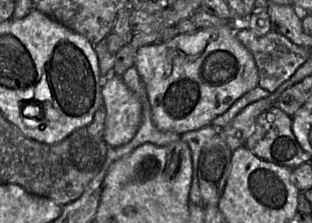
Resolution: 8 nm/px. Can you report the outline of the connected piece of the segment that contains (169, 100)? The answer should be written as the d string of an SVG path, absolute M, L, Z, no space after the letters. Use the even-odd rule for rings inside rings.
M229 24L216 27L199 28L197 31L190 34L178 34L168 42L153 43L137 49L134 66L145 85L151 106L152 121L158 129L184 134L186 132L198 130L210 125L216 117L226 112L236 100L241 98L250 90L258 87L259 75L254 57L252 53L238 40L236 36L237 32L238 31L235 31Z

